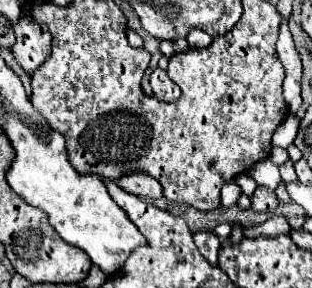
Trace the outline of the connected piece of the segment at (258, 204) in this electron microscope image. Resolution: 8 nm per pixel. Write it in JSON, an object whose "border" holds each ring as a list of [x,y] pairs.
{"border":[[[258,186],[256,192],[254,192],[254,196],[252,196],[250,208],[252,208],[254,212],[274,212],[274,208],[276,208],[278,204],[280,204],[280,202],[278,202],[278,198],[276,198],[276,194],[274,194],[272,190],[268,190],[268,188],[264,188],[264,186]]]}

